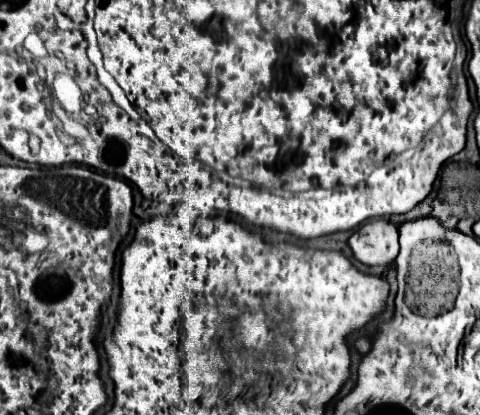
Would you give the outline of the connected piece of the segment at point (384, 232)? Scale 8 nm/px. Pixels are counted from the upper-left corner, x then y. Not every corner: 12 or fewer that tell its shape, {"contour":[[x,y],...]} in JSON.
{"contour":[[366,222],[348,240],[366,266],[398,256],[398,226]]}

